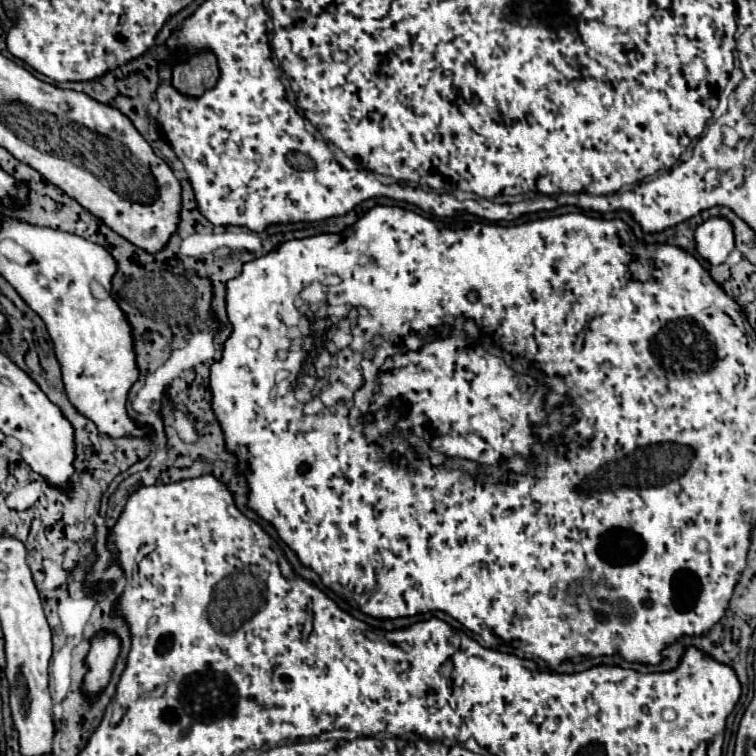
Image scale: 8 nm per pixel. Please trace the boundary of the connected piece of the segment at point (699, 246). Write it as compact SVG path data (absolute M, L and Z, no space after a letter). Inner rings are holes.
M710 217L704 221L696 233L696 251L702 259L706 259L712 265L720 265L726 261L728 253L734 251L734 235L732 235L732 225L726 219L716 219Z

